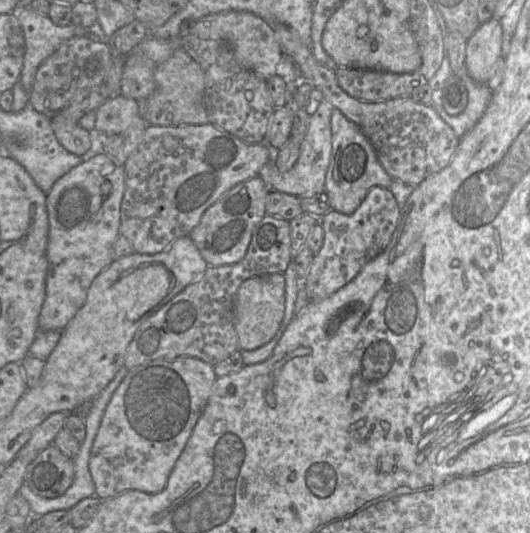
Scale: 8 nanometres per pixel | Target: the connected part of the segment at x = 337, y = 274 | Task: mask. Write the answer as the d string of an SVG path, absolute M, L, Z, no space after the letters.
M374 186L352 214L329 210L319 218L324 230L324 241L319 252L314 255L308 274L301 281L311 301L321 301L336 293L386 249L397 228L400 209L388 188Z

